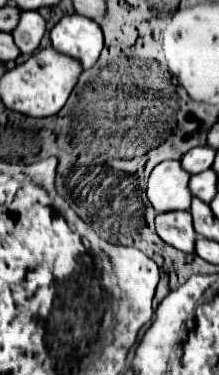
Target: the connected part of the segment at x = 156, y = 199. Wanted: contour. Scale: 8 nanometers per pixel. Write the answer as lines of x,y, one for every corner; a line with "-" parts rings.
161,161
149,175
147,197
157,213
181,211
191,205
191,191
187,187
189,173
179,161

